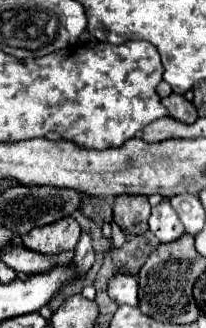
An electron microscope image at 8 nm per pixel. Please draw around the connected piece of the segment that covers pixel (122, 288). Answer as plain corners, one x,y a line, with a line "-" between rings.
113,275
107,283
107,295
117,305
137,305
137,279
133,275

